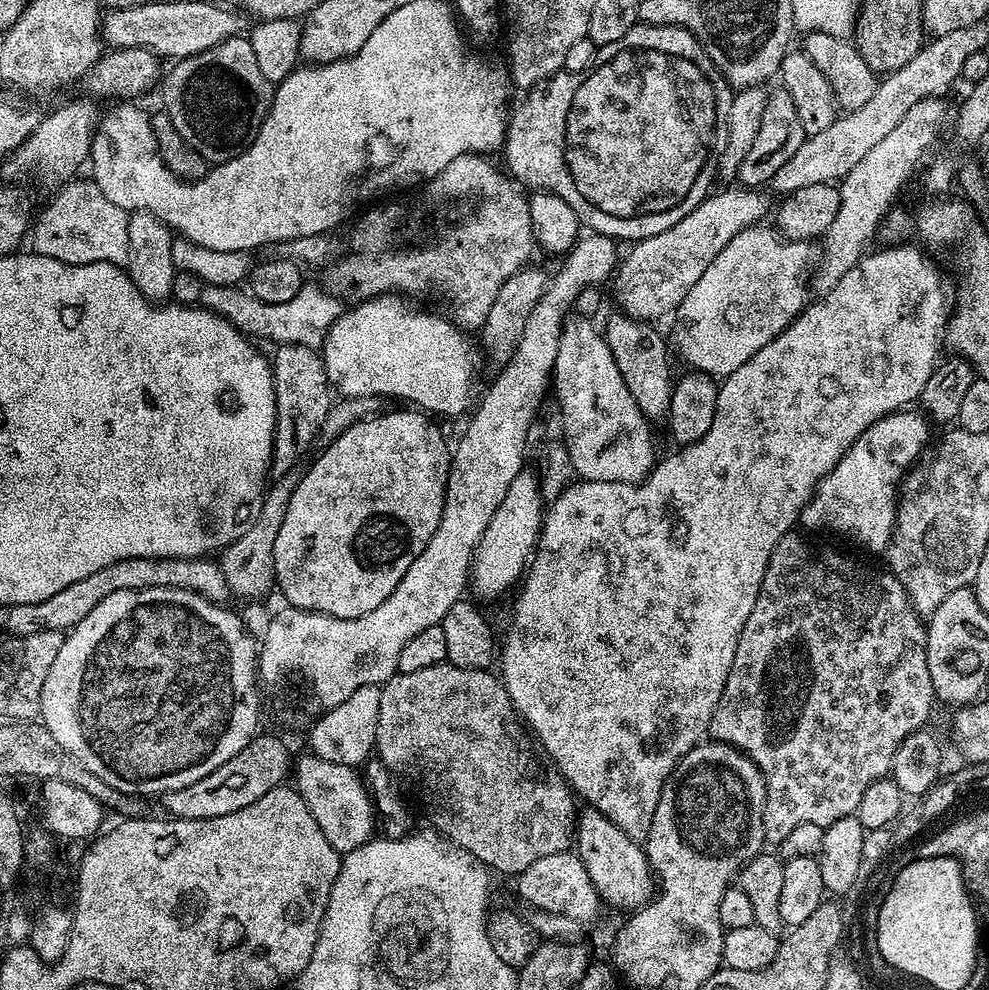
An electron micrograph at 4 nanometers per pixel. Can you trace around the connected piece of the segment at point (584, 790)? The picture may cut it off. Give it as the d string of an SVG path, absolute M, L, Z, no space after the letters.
M908 242L901 243L899 246L884 247L888 248L882 249L881 252L869 251L861 256L853 268L846 270L846 274L842 274L842 278L838 278L838 282L830 291L816 298L820 300L813 299L805 307L804 311L794 318L792 325L786 330L782 330L782 334L778 334L778 338L766 342L766 346L762 346L762 350L758 350L758 354L754 354L754 358L750 358L750 362L742 362L742 366L738 366L738 370L734 370L734 374L723 377L719 381L718 402L714 410L714 422L710 422L710 430L706 430L706 434L702 434L702 438L698 442L683 445L679 450L676 450L680 452L670 453L665 460L657 459L653 463L652 470L648 476L638 484L594 482L593 480L577 479L561 490L549 503L552 505L549 508L547 505L546 511L543 513L540 525L540 538L536 541L534 555L531 557L530 563L526 568L526 575L519 585L519 588L521 587L520 593L517 594L516 605L512 608L512 621L508 624L508 633L505 634L504 640L502 636L502 643L498 648L498 672L503 679L504 689L510 698L510 702L522 717L523 723L534 733L539 747L541 749L544 747L548 751L546 753L547 759L559 769L564 779L568 781L569 788L572 789L579 799L580 796L584 799L583 803L587 807L597 808L607 820L614 822L614 826L626 830L626 834L630 834L632 840L647 841L650 822L654 822L654 810L658 806L658 798L662 794L662 786L666 782L666 778L678 766L681 758L709 735L708 727L712 721L714 710L718 706L718 698L722 698L722 690L726 686L726 678L730 674L730 666L734 662L734 650L738 644L738 638L742 634L742 626L746 626L746 618L750 618L750 610L754 610L754 602L760 593L760 587L764 581L764 575L768 569L770 554L774 550L774 546L778 546L778 542L795 529L792 527L797 527L800 511L812 499L816 488L820 485L821 478L826 474L830 474L830 470L834 470L834 466L838 466L838 462L844 457L846 450L850 450L850 446L854 446L856 439L870 426L874 426L874 422L878 422L881 418L888 416L892 412L907 409L919 401L922 390L930 378L930 374L936 369L936 365L941 359L940 348L942 352L944 328L948 324L949 316L952 315L954 300L950 295L950 288L948 292L948 284L944 281L944 276L940 273L939 266L934 261L928 260L929 253L923 247L915 246L916 248L911 248Z

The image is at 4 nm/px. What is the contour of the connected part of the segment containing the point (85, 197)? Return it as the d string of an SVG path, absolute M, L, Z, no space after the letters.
M80 179L67 181L59 189L61 192L45 206L44 213L35 217L30 228L31 251L37 256L49 256L67 264L110 262L127 265L129 213L114 206L114 202L110 202L110 198L98 190L95 180Z

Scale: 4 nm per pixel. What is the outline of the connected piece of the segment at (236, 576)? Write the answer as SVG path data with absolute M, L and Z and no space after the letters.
M293 470L285 476L279 477L275 482L276 485L269 487L264 494L264 501L260 503L258 510L258 518L250 526L250 530L246 530L246 534L242 534L242 538L238 538L234 543L229 544L227 548L219 553L218 563L222 574L226 578L226 586L229 593L233 597L237 596L240 600L260 600L268 591L273 591L276 575L274 574L274 541L278 538L278 530L282 530L282 518L286 518L286 506L290 502L290 494L294 494L296 484L300 481L301 473Z

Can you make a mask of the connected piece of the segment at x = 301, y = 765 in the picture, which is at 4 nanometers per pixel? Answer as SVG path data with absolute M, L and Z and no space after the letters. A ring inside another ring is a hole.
M311 754L295 757L294 787L296 793L306 802L306 810L318 822L318 830L326 834L326 842L341 854L362 846L373 839L372 827L377 827L378 813L374 807L374 797L365 777L350 766L338 766ZM360 775L360 776L359 776Z

